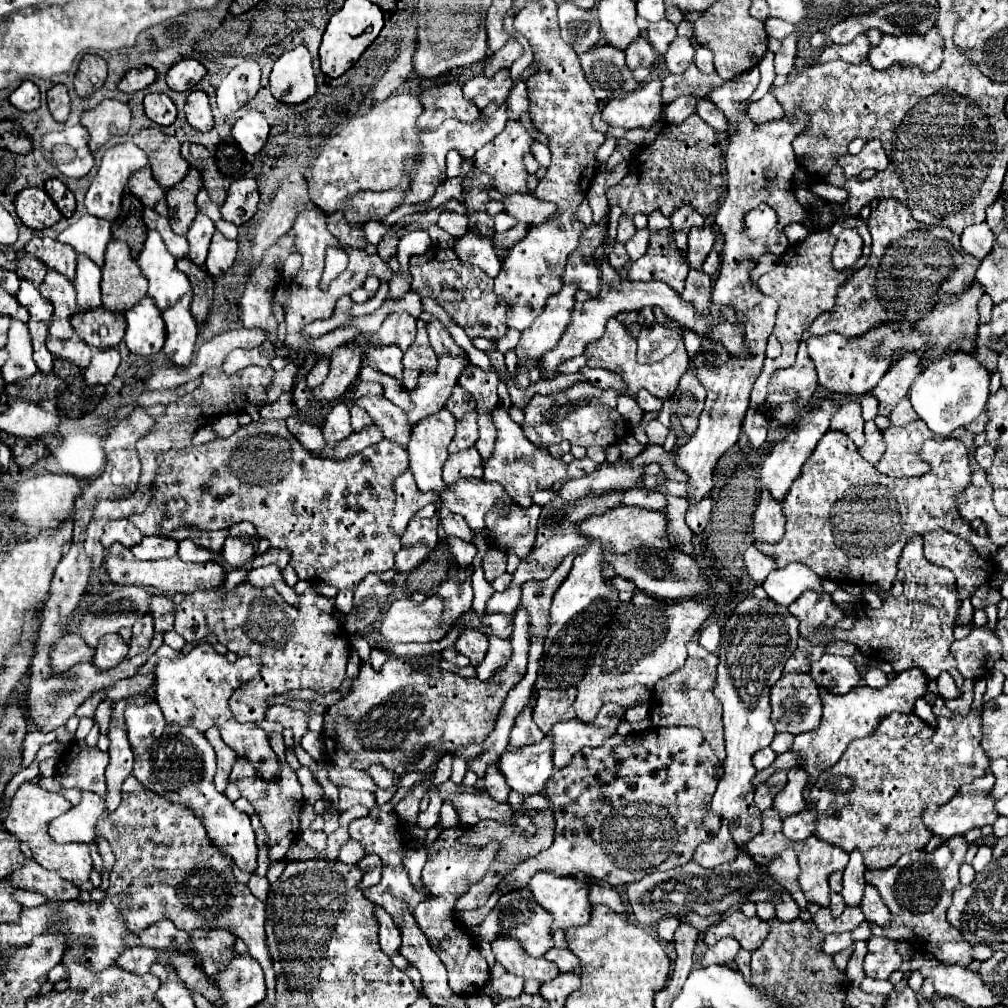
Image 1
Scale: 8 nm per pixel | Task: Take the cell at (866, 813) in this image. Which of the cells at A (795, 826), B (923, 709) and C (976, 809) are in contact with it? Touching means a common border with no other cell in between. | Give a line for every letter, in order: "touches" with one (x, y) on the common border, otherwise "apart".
A: touches (815, 819)
B: touches (923, 719)
C: touches (936, 804)

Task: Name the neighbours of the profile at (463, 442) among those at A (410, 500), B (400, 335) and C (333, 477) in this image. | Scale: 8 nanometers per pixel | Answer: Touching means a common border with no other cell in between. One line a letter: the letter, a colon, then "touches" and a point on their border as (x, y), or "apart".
A: apart
B: apart
C: apart

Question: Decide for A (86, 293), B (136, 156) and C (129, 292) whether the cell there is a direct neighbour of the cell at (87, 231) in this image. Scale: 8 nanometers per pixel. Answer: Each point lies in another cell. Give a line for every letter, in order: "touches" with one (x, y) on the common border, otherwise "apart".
A: touches (89, 258)
B: touches (99, 217)
C: touches (104, 252)

